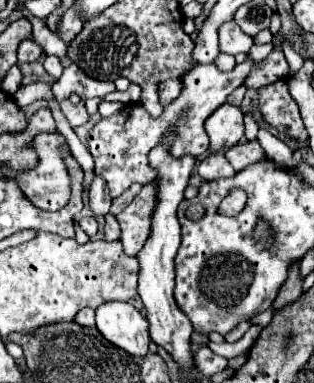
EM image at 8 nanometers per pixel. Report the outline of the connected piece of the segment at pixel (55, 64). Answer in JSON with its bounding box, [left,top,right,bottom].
[45,56,63,80]

